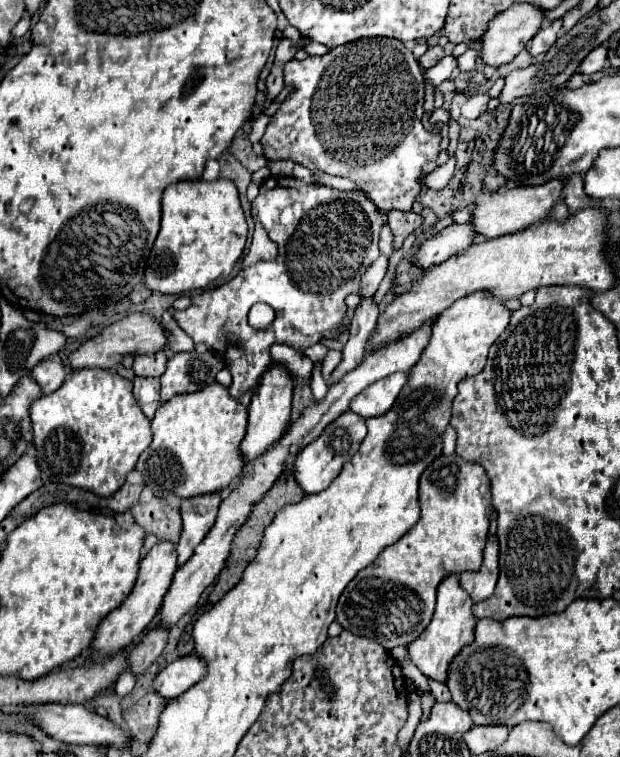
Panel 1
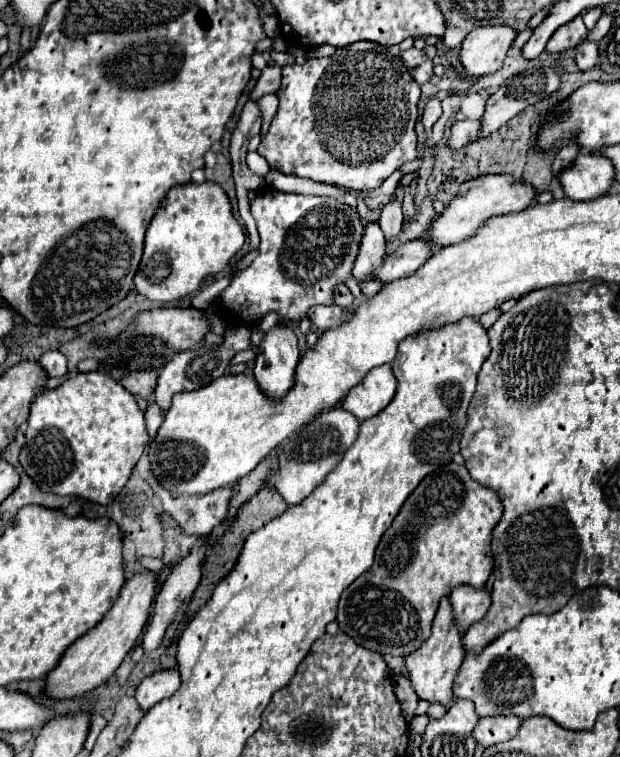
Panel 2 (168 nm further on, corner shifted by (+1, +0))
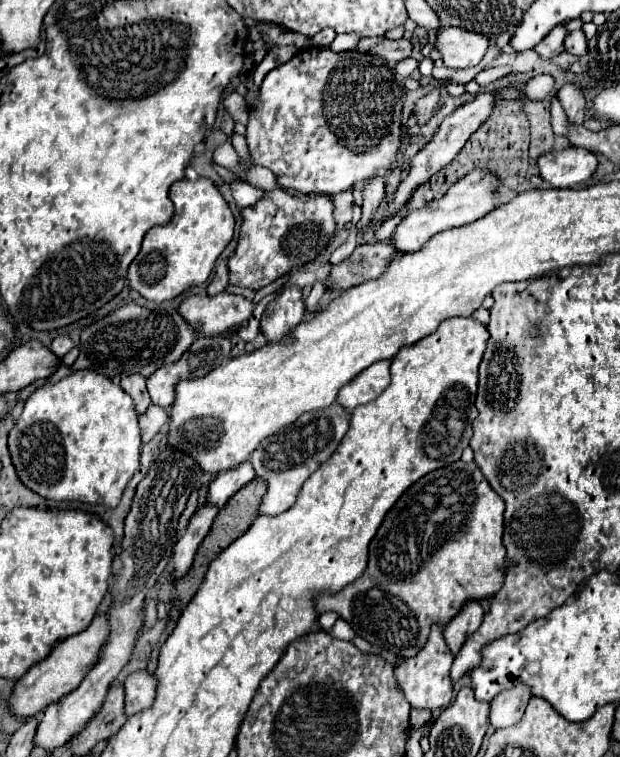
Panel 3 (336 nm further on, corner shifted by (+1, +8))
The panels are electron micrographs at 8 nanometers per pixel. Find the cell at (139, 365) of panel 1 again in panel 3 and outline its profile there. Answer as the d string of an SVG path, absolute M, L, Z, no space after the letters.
M127 375L127 377L123 377L121 379L121 387L123 387L123 391L127 391L133 397L137 413L143 413L151 405L143 375Z

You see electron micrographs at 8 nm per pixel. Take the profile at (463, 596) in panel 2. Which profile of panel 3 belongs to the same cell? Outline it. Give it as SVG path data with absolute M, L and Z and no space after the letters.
M471 599L461 607L459 615L455 615L455 619L451 619L451 623L445 625L443 635L453 653L459 651L459 647L463 645L467 635L471 635L479 629L481 619L483 619L483 607L477 599Z

